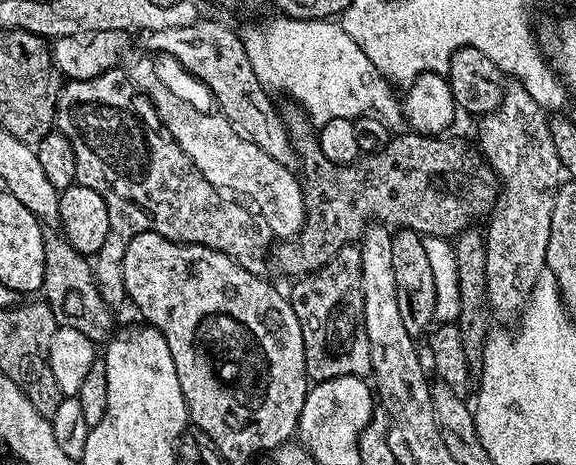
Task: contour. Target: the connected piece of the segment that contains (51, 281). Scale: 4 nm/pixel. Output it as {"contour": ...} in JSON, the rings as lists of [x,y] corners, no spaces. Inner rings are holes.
{"contour":[[[43,226],[42,236],[44,237],[44,281],[41,294],[45,303],[52,309],[58,326],[84,333],[84,337],[88,337],[95,345],[105,344],[116,330],[115,312],[100,297],[91,260],[81,255],[64,238],[61,230],[53,226]]]}

